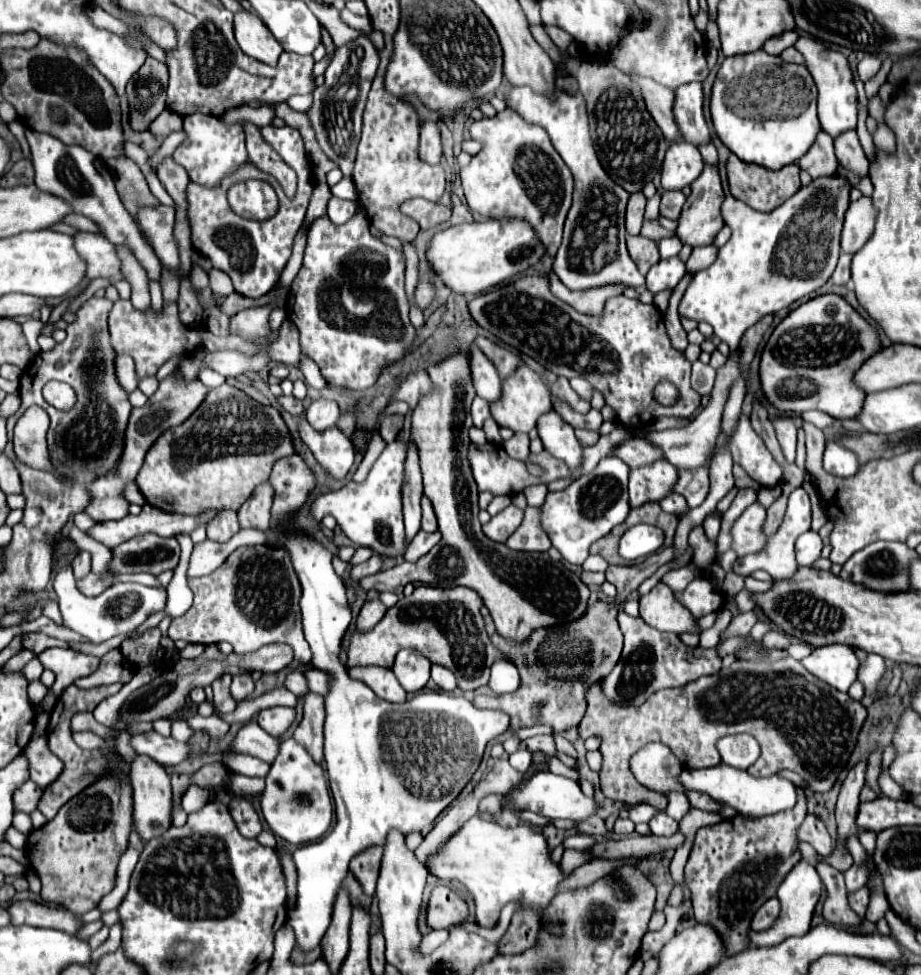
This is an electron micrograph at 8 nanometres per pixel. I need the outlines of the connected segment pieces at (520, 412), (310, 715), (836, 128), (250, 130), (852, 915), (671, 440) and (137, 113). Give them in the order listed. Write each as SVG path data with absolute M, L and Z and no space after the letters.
M522 364L510 378L504 380L502 396L498 402L490 404L490 410L492 410L492 418L500 426L510 428L512 432L530 432L532 428L538 426L538 418L552 410L550 390L546 388L542 378L534 370L530 370L526 364Z
M304 694L304 716L294 730L294 738L310 750L310 754L322 762L322 726L324 726L324 698L318 694Z
M800 36L794 48L804 56L806 64L810 64L810 74L818 86L818 118L820 118L822 130L826 130L826 134L830 134L832 138L838 138L838 134L844 134L846 130L856 130L858 94L852 84L852 72L848 68L846 58L840 52L824 48L820 42L814 42L808 36Z
M246 122L246 150L248 150L248 158L262 170L272 174L274 178L278 178L278 182L282 184L284 192L288 198L294 196L296 192L296 174L294 170L290 170L280 158L278 154L262 140L258 126Z
M820 860L816 864L816 870L826 886L828 892L828 900L824 902L824 918L826 922L844 926L844 928L854 928L860 924L860 918L854 910L850 910L848 906L848 892L846 892L846 884L844 884L844 876L842 872L838 872L834 866L830 866L828 862Z
M736 354L736 356L730 356L728 362L718 370L716 384L712 390L712 400L698 416L694 416L690 426L686 426L682 430L662 430L662 432L652 430L644 438L652 446L658 446L662 450L664 460L668 460L672 466L676 466L676 468L700 468L706 462L706 454L710 454L710 450L712 450L710 446L714 446L714 440L718 436L718 428L722 422L722 410L724 410L724 404L728 398L728 388L738 376L740 376L740 362L738 362L738 354Z
M146 58L142 68L130 78L126 94L130 100L130 122L134 130L146 128L162 110L166 110L166 64Z

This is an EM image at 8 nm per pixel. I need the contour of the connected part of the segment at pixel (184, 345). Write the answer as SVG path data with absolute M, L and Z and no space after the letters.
M118 300L110 312L110 336L116 354L128 354L136 362L136 372L140 378L156 374L158 368L174 354L192 354L200 348L200 336L196 330L186 328L178 320L178 310L174 304L164 304L160 314L138 312L130 300Z

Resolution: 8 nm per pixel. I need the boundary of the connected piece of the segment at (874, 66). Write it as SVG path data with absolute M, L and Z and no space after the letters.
M864 56L858 62L858 74L862 80L868 80L870 76L874 76L880 70L880 58L878 56Z

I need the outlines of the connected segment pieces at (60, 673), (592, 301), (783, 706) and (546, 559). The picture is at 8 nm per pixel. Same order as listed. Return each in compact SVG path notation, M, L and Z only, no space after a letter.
M48 648L40 654L40 662L44 668L50 668L56 672L56 682L52 686L52 692L60 696L66 686L72 684L72 680L90 676L96 670L96 656L80 654L74 650L61 650Z
M550 274L550 288L560 300L564 300L566 304L570 304L572 308L576 308L578 312L584 312L584 314L600 314L604 308L604 302L610 296L622 294L622 290L624 290L624 286L604 286L604 288L572 292L566 286L562 286L562 282L558 280L556 274Z
M784 658L774 664L768 662L734 662L730 668L720 670L714 676L704 676L696 682L686 684L684 688L668 688L652 694L648 702L636 708L620 708L608 702L602 696L600 682L594 684L588 690L588 712L584 720L580 722L580 734L584 738L598 736L600 738L600 752L602 752L602 772L600 772L600 788L606 798L624 802L624 804L650 804L658 810L666 808L666 798L662 794L646 790L640 782L636 782L632 770L630 770L630 758L644 748L650 742L662 742L674 750L674 754L680 758L680 762L688 770L700 770L708 766L720 764L720 754L716 750L716 742L726 734L740 734L748 732L752 734L760 748L760 760L754 764L754 770L750 770L754 776L770 776L780 770L792 770L800 774L812 792L826 792L836 782L838 774L846 766L856 736L866 720L866 708L852 700L848 694L834 690L826 682L818 680L810 672L804 670L800 662L794 658Z
M468 348L456 350L444 360L432 364L428 368L428 376L432 380L432 390L424 396L420 396L418 406L412 410L412 428L410 428L410 440L418 448L420 456L420 468L424 478L424 494L430 498L436 518L438 518L438 530L442 534L442 540L430 550L424 558L418 562L402 562L390 570L382 570L374 576L366 576L360 580L360 586L364 590L376 588L380 592L396 592L402 594L404 586L408 582L424 582L424 584L438 584L438 586L466 586L478 592L484 606L490 610L490 616L496 624L498 634L504 638L514 638L518 642L526 640L534 628L550 626L558 622L566 622L572 618L578 618L584 614L588 604L588 586L580 580L578 574L570 572L562 562L554 562L546 552L516 552L510 550L506 544L496 544L490 538L486 538L480 530L478 522L478 488L470 470L468 462L468 430L472 428L472 416L470 416L470 404L476 396L472 374L470 374L470 352Z

